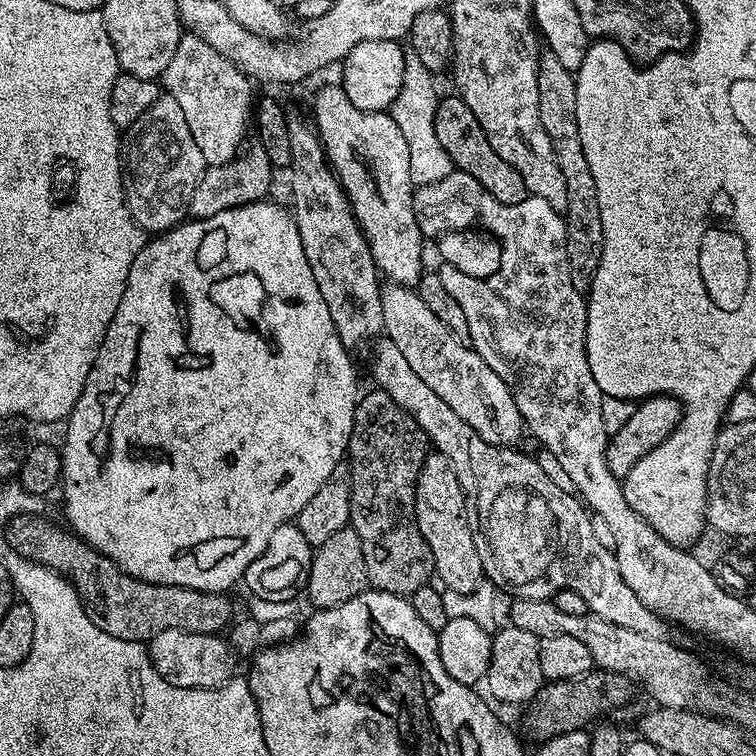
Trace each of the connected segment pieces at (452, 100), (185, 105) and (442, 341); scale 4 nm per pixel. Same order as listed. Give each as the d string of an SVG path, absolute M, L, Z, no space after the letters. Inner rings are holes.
M458 94L451 95L445 100L443 97L437 103L434 114L434 134L438 134L442 150L446 150L453 165L459 171L470 174L470 178L474 178L487 195L503 204L522 202L529 196L526 182L522 182L522 174L518 174L518 170L514 170L510 162L505 162L498 155L498 150L494 150L494 146L490 146L490 138L486 138L478 118L474 118L474 110L470 110L470 106L466 106L466 102Z
M191 34L181 35L178 50L174 50L174 58L170 58L170 66L166 66L162 77L162 88L167 95L182 106L182 114L186 114L186 126L190 126L190 134L194 134L194 142L198 142L198 150L202 150L205 165L225 164L235 160L245 143L244 131L249 131L250 117L254 112L253 81L245 76L243 70L234 62L230 62L210 42L202 42L202 38Z
M388 282L380 294L383 333L405 356L414 374L487 444L515 447L524 435L524 423L505 380L490 369L474 348L453 335L415 289Z

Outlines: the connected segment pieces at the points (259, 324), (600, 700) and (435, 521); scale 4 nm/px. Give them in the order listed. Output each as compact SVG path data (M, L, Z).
M265 198L265 199L262 199L262 200L259 200L259 201L258 201L258 202L250 202L250 203L249 203L249 204L247 204L247 205L246 205L246 206L238 206L238 207L237 207L237 208L231 208L231 209L230 209L230 210L222 210L222 214L214 214L214 215L213 215L213 216L211 216L211 217L210 217L210 218L202 218L202 219L201 219L201 220L198 220L198 219L195 219L195 218L188 218L188 219L185 219L185 220L184 220L184 221L183 221L183 222L181 222L181 223L179 223L179 224L177 224L177 225L176 225L176 227L175 227L175 228L169 228L169 229L168 229L168 231L166 231L166 232L162 232L162 233L159 233L159 234L156 234L156 235L153 235L153 236L152 236L152 237L151 237L151 239L149 239L149 240L148 240L148 241L147 241L147 243L145 243L145 246L144 246L144 249L142 249L142 251L141 251L141 252L140 252L140 253L139 253L139 254L138 254L138 258L134 258L134 262L133 262L133 263L132 263L132 265L131 265L131 266L130 266L130 274L129 274L129 275L128 275L128 277L127 277L127 278L126 278L126 290L125 290L125 291L124 291L124 293L123 293L123 294L122 294L122 302L118 302L118 310L114 310L114 318L113 318L113 319L112 319L112 321L111 321L111 322L110 322L110 326L109 326L109 327L108 327L108 329L107 329L107 330L106 330L106 334L105 334L105 335L104 335L104 341L103 341L103 342L102 342L102 346L101 346L101 347L100 347L100 349L99 349L99 350L98 350L98 354L97 354L97 355L96 355L96 361L95 361L95 362L94 362L94 366L93 366L93 367L92 367L92 369L91 369L91 370L90 370L90 374L89 374L89 375L88 375L88 377L87 377L87 378L86 378L86 386L85 386L85 387L84 387L84 389L83 389L83 390L82 390L82 394L81 394L81 395L80 395L80 397L79 397L79 398L78 398L78 402L77 402L77 403L76 403L76 405L75 405L75 406L74 406L74 410L73 410L73 411L72 411L72 415L71 415L71 416L69 416L69 417L68 417L68 419L67 419L67 421L66 421L66 427L68 427L68 433L66 433L66 434L65 434L65 436L64 436L64 444L63 444L63 443L62 443L62 455L63 455L63 457L64 457L64 471L63 471L63 473L62 473L62 492L63 492L63 488L64 488L64 512L65 512L65 514L66 514L66 515L68 515L68 520L69 520L69 522L70 522L70 523L72 523L72 525L70 525L70 528L71 528L71 531L72 531L72 532L73 532L73 533L75 533L75 535L77 535L77 536L79 536L79 537L80 537L80 539L81 539L81 540L83 540L83 541L84 541L84 543L86 543L86 544L89 544L89 546L90 546L90 547L91 547L91 548L93 548L93 549L94 549L94 551L95 551L95 552L100 552L100 553L101 553L101 554L102 554L102 555L103 555L103 556L105 556L105 557L106 557L106 558L110 558L110 559L111 559L111 560L113 560L113 562L115 562L115 563L116 563L116 565L118 565L118 566L119 566L119 568L120 568L120 571L122 571L122 572L125 572L125 573L126 573L126 574L130 574L130 575L131 575L131 576L133 576L133 577L134 577L134 578L138 578L138 579L139 579L139 580L145 580L145 581L146 581L146 582L150 582L150 583L151 583L151 584L165 584L165 585L166 585L166 586L186 586L186 587L187 587L187 588L189 588L189 589L190 589L190 590L198 590L198 591L199 591L199 592L219 592L219 593L221 593L221 594L224 594L224 593L227 593L227 592L228 592L228 591L229 591L229 590L228 590L228 589L227 589L227 588L228 588L228 587L230 587L230 586L231 586L231 584L232 584L232 583L234 583L234 582L235 582L235 580L237 580L237 581L239 581L239 580L240 580L240 579L241 579L241 577L243 577L243 574L244 574L244 572L245 572L245 571L246 571L246 570L247 570L247 568L248 568L248 567L249 567L249 566L250 566L250 562L254 562L254 561L255 561L255 560L256 560L256 559L258 559L258 557L260 557L260 556L261 556L261 554L263 554L263 552L264 552L264 551L265 551L265 550L266 550L266 546L267 546L267 545L268 545L268 543L269 543L269 542L270 542L270 534L274 534L274 530L278 530L278 529L279 529L279 528L281 528L281 526L283 526L283 524L287 524L287 523L289 523L289 522L292 522L292 521L295 521L295 519L296 519L296 517L297 517L297 516L299 516L299 514L300 514L300 512L301 512L301 511L302 511L302 509L303 509L303 508L304 508L304 507L305 507L305 506L306 506L306 502L310 502L310 498L314 498L314 494L318 494L318 489L319 489L319 488L320 488L320 487L321 487L321 486L322 486L322 482L326 482L326 478L330 478L330 474L334 474L334 470L335 470L335 469L336 469L336 468L337 468L337 466L339 466L339 465L340 465L340 464L341 464L341 462L342 462L342 461L343 461L343 460L344 460L344 459L345 459L345 456L346 456L346 453L347 453L347 450L348 450L348 439L349 439L349 438L350 438L350 434L351 434L351 433L352 433L352 423L353 423L353 422L354 422L354 410L355 410L355 409L356 409L356 401L357 401L357 399L358 399L358 391L357 391L357 392L356 392L356 368L355 368L355 366L354 366L354 365L352 365L352 360L351 360L351 358L350 358L350 357L348 357L348 356L351 356L351 355L350 355L350 352L349 352L349 349L347 349L347 348L345 348L345 347L344 347L344 344L343 344L343 343L342 343L342 341L340 341L340 340L339 340L339 334L338 334L338 330L337 330L337 329L336 329L336 328L335 328L335 324L334 324L334 319L332 319L332 318L331 318L331 316L330 316L330 307L329 307L329 306L326 306L326 301L325 301L325 299L323 299L323 298L322 298L322 295L321 295L321 291L319 291L319 290L318 290L318 282L314 282L314 270L310 270L310 262L306 262L306 250L302 250L302 238L301 238L301 237L300 237L300 235L299 235L299 234L298 234L298 226L297 226L297 225L296 225L296 217L295 217L295 216L293 216L293 215L292 215L292 213L291 213L291 211L289 211L289 209L288 209L288 208L287 208L287 207L285 207L285 208L283 208L283 206L282 206L282 205L280 205L280 204L275 204L275 202L274 202L274 201L272 201L272 198Z
M593 670L573 680L553 680L545 683L535 700L531 701L524 724L528 727L529 734L533 736L533 741L536 742L549 740L570 730L587 729L588 723L599 712L612 712L615 708L630 703L632 688L634 689L633 681L627 677L603 670Z
M435 450L429 451L427 458L422 462L422 470L418 474L418 482L416 483L416 525L418 526L418 530L422 530L422 538L426 538L426 546L430 546L432 567L438 580L440 576L441 582L439 581L439 583L449 592L475 592L477 588L481 587L482 581L485 579L484 567L478 558L478 550L474 542L474 524L470 519L470 508L469 505L468 508L464 505L464 488L460 485L460 476L456 473L456 468L452 465L452 462L454 462L454 460L451 455L445 455L443 452Z

